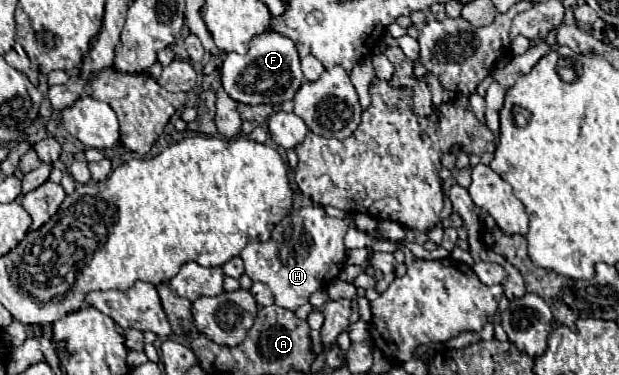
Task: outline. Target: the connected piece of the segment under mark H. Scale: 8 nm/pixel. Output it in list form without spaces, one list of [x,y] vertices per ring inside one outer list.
[[[319,204],[295,208],[271,232],[267,242],[249,242],[239,254],[245,262],[245,274],[253,282],[263,282],[271,288],[275,304],[287,310],[297,310],[309,302],[309,296],[335,280],[345,264],[343,236],[351,226],[349,220],[331,218]]]

